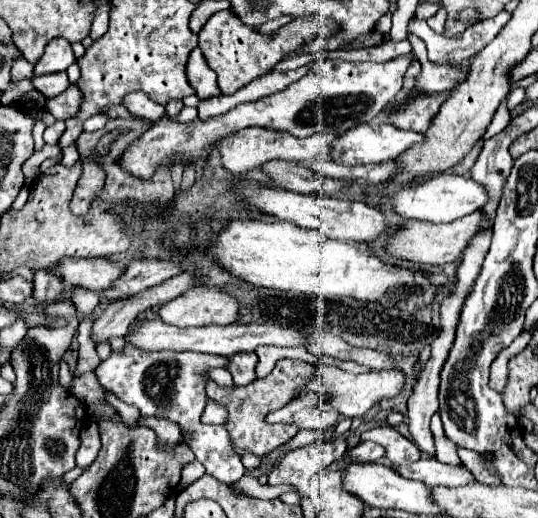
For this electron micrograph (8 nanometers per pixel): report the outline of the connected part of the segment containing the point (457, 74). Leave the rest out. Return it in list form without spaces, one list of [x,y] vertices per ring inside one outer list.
[[[410,35],[408,41],[412,43],[412,51],[416,53],[418,61],[422,63],[422,73],[416,79],[416,91],[418,93],[440,93],[440,91],[452,91],[458,87],[468,73],[468,65],[438,65],[432,63],[426,57],[426,45],[416,35]]]

